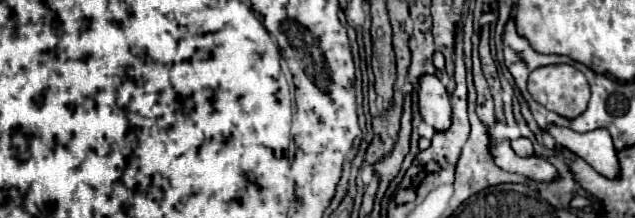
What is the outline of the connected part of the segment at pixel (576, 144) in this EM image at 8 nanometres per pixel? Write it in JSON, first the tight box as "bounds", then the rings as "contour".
{"bounds":[547,125,619,179],"contour":[[[549,125],[547,131],[555,137],[557,143],[585,159],[597,173],[607,179],[619,177],[619,159],[617,151],[611,143],[611,135],[603,129],[595,129],[589,133],[577,133],[567,127]]]}

